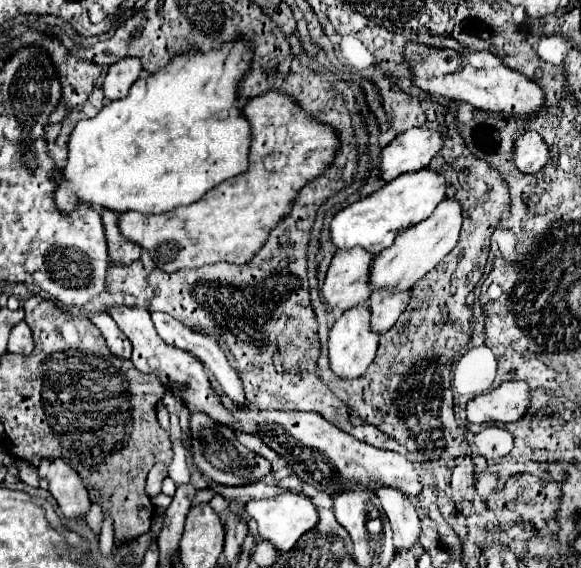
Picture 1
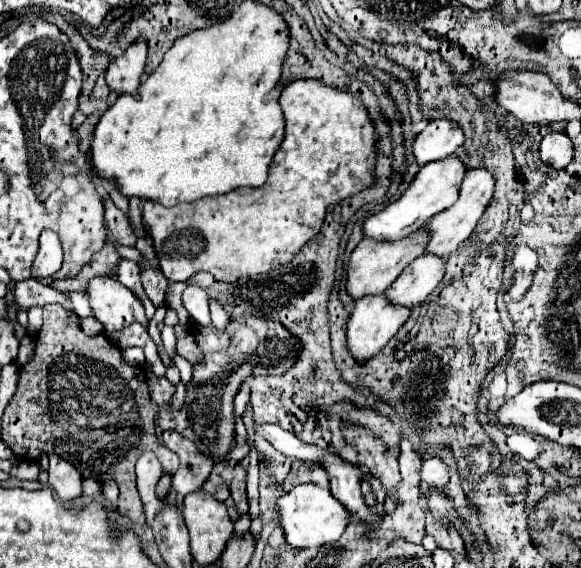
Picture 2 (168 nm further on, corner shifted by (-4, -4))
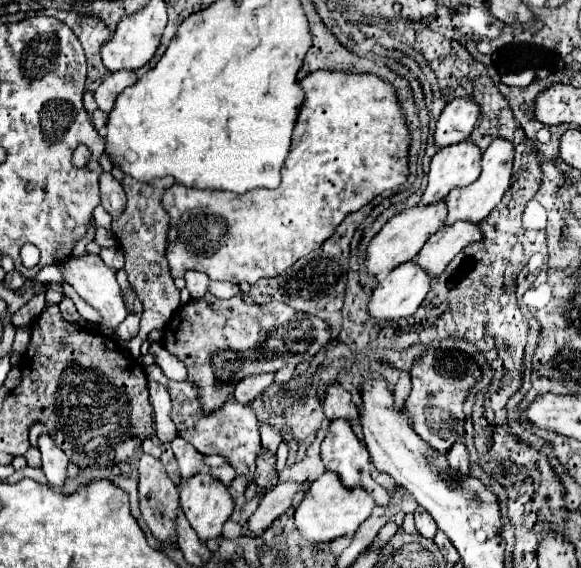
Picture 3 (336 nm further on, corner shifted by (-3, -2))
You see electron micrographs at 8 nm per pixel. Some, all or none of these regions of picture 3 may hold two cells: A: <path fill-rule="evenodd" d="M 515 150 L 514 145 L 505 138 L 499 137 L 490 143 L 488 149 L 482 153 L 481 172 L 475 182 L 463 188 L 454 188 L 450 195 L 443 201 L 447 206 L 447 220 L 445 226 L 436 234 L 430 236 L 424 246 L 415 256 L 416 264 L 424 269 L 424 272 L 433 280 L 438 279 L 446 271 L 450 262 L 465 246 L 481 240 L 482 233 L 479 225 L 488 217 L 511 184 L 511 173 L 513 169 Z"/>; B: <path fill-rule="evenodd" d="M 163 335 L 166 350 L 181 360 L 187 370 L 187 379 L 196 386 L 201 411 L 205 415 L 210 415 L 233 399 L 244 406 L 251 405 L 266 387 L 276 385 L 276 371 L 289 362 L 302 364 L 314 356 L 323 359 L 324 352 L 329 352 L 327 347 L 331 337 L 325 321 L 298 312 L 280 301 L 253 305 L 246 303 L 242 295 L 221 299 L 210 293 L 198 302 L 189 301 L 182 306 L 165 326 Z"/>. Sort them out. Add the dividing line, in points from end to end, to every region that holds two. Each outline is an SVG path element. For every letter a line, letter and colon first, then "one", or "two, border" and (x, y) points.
A: two, border (479, 224), (472, 220), (459, 220), (449, 226), (445, 226)
B: two, border (274, 373), (267, 372), (247, 375), (236, 385), (233, 393), (234, 398)

